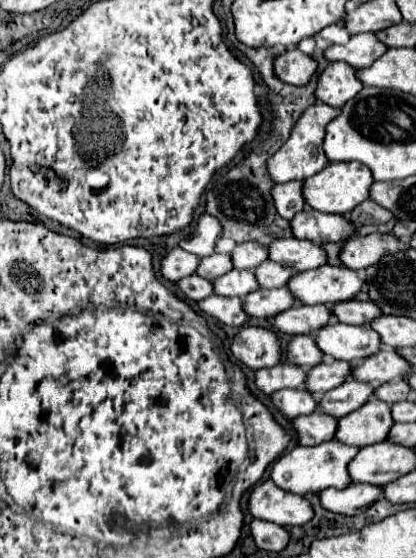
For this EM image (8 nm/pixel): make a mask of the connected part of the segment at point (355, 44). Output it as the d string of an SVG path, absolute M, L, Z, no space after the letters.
M359 33L351 35L351 39L345 45L331 45L323 51L327 61L345 61L347 65L361 69L369 67L381 53L385 53L387 47L377 41L373 33Z

